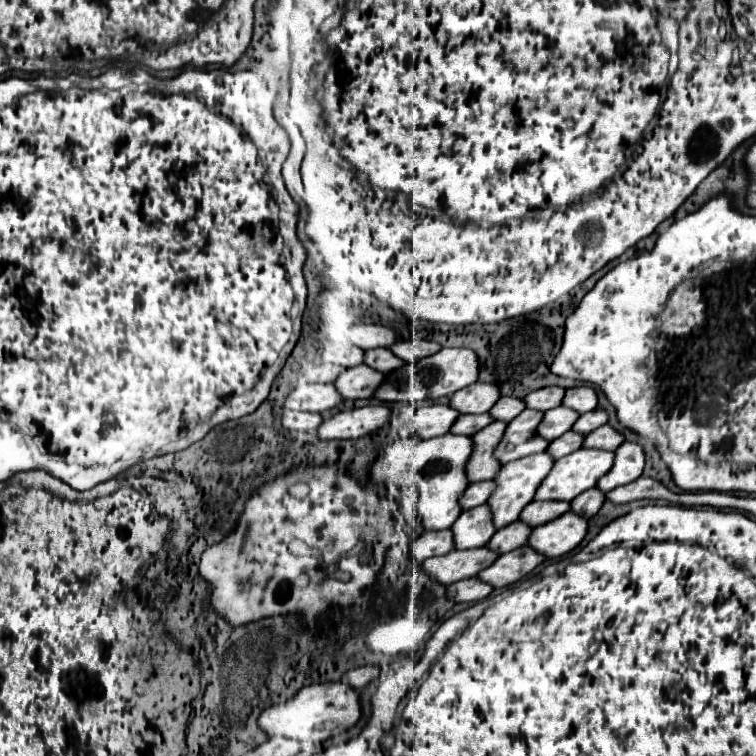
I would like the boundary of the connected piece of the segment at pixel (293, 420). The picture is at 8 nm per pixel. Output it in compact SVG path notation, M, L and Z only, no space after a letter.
M285 411L283 415L283 427L295 429L295 431L317 431L323 423L323 417L319 413L301 413L301 411Z

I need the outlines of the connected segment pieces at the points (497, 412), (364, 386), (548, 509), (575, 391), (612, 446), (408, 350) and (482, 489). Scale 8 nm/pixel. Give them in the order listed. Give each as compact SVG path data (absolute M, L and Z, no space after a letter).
M501 397L495 403L495 407L491 409L491 415L493 415L493 419L507 423L507 421L513 421L523 409L525 409L523 399L517 399L517 397Z
M359 365L341 373L335 387L343 399L371 399L375 389L383 383L383 377L383 373L371 369L369 365Z
M531 501L523 509L519 519L531 527L545 525L547 521L553 521L555 517L561 517L563 513L567 513L569 507L571 507L569 501Z
M583 385L583 387L573 387L573 389L567 389L565 393L565 399L563 399L563 405L565 407L571 407L579 413L587 413L587 411L593 411L599 403L599 397L597 397L597 391L589 385Z
M603 425L603 427L595 429L593 433L589 433L589 435L585 437L583 447L615 451L623 441L625 441L625 437L623 437L619 431L615 431L611 425Z
M413 339L413 341L399 341L399 343L395 343L395 345L391 347L391 351L393 351L397 357L405 359L405 361L411 361L411 359L419 361L419 359L431 355L431 353L437 353L439 349L441 349L439 343L425 341L425 339L417 339L417 341L415 341L415 339Z
M495 481L471 483L461 497L461 507L471 509L471 507L477 507L477 505L483 505L483 503L487 503L487 499L491 497L493 491L495 491Z

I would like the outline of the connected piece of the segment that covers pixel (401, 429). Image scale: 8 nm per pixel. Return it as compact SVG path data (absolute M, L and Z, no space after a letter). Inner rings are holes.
M433 403L433 405L419 405L413 413L409 411L407 405L397 405L397 415L391 423L391 429L395 433L403 435L419 435L419 439L431 439L449 433L451 425L457 421L459 411L443 405L443 403Z

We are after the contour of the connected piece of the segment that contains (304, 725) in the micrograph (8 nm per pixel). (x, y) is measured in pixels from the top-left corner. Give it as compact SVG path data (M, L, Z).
M345 681L337 683L317 683L303 687L291 701L283 705L269 707L259 717L259 727L269 737L289 737L289 739L301 739L301 741L313 741L321 743L335 733L343 733L349 727L353 727L361 717L361 703L359 693L351 689Z

